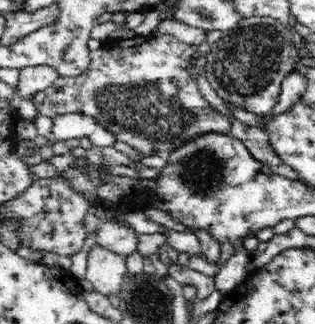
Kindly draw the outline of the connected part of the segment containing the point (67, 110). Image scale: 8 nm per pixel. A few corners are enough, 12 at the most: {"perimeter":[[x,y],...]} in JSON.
{"perimeter":[[107,38],[31,101],[167,158],[231,116],[199,90],[205,45]]}

